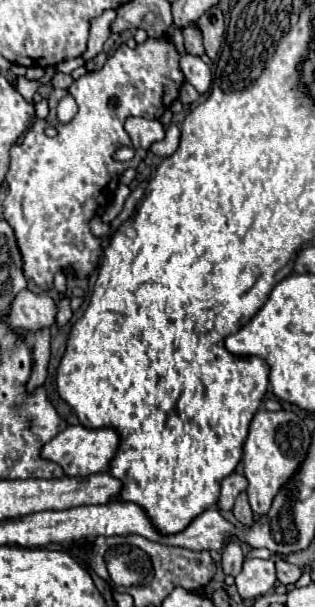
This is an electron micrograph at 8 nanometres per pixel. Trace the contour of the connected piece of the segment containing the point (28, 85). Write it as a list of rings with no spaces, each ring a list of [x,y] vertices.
[[[17,76],[17,90],[19,90],[19,94],[27,100],[27,102],[31,102],[33,100],[33,94],[39,90],[39,82],[37,80],[31,80],[31,78],[27,78],[27,76]]]

